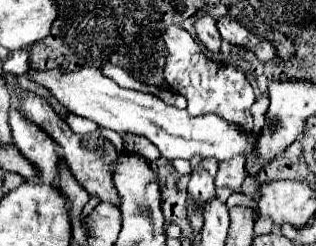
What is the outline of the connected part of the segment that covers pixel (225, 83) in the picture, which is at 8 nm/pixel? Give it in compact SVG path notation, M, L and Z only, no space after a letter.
M169 25L165 35L163 35L165 47L169 51L167 55L167 65L165 65L165 79L169 81L171 89L175 93L181 93L187 97L189 105L187 111L191 115L205 115L205 113L215 113L231 123L241 125L245 131L253 129L253 119L251 119L251 105L255 101L253 87L245 79L243 71L233 67L233 65L219 65L211 59L207 59L205 51L201 45L181 27Z

